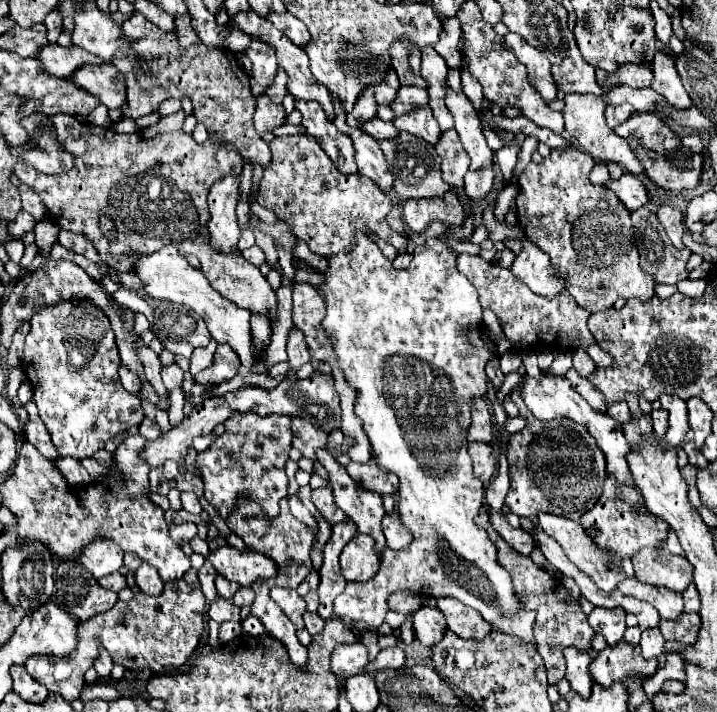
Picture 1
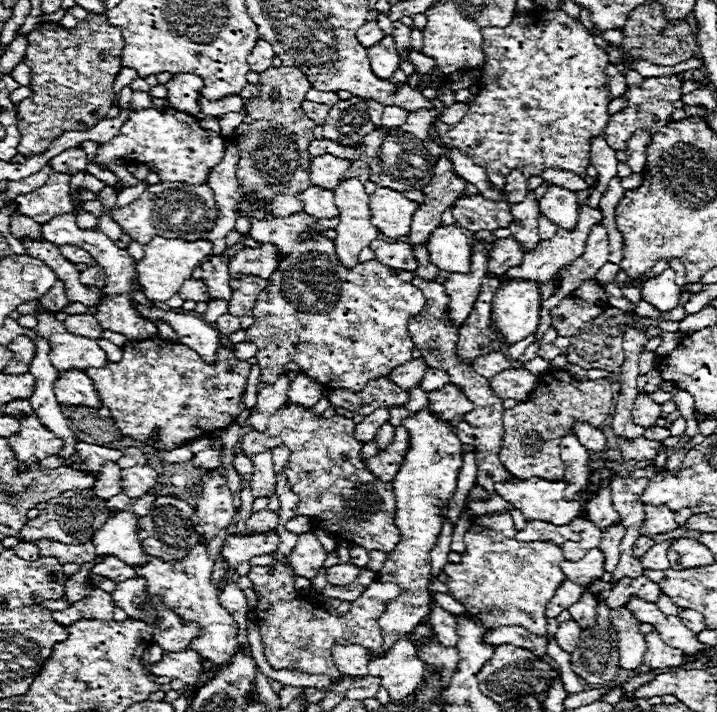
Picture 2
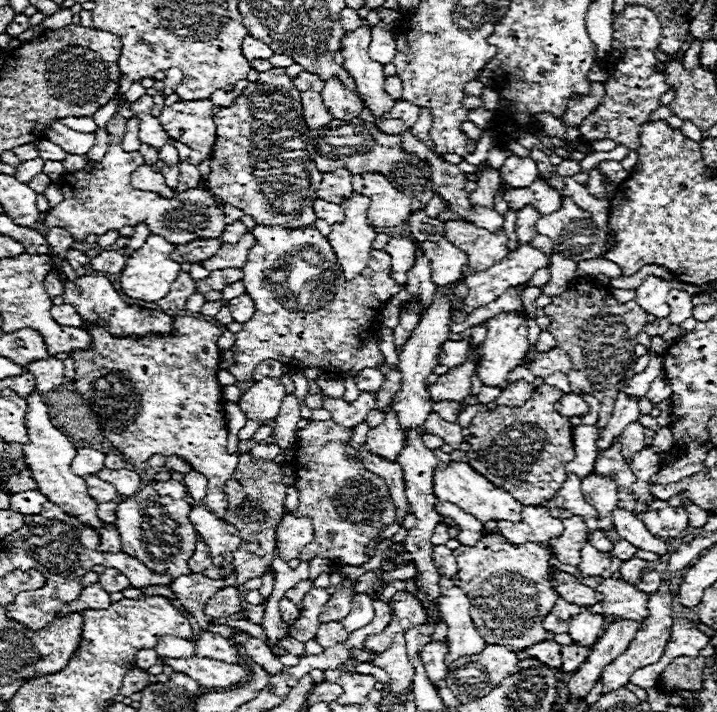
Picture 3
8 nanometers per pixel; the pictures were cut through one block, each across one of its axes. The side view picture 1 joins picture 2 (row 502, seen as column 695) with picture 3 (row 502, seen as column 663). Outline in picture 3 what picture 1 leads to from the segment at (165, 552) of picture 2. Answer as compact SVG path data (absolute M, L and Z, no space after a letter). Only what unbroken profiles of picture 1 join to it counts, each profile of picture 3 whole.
M170 478L164 482L148 482L140 488L140 492L116 504L114 526L120 532L122 550L136 556L146 568L150 568L150 572L172 576L172 580L190 574L188 560L196 546L196 532L188 522L188 512L192 506L186 502L186 496L184 484Z

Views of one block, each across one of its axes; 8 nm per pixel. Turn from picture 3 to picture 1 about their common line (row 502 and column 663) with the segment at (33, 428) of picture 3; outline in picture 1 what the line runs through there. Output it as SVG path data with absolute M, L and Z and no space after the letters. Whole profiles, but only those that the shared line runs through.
M662 52L654 54L654 62L652 62L652 72L654 72L654 80L652 86L658 94L662 94L672 106L676 108L690 108L690 96L684 90L678 70L674 68L674 58L666 56Z

